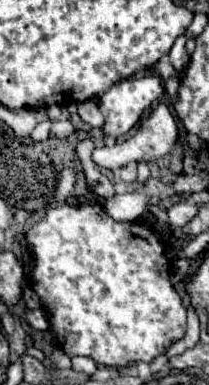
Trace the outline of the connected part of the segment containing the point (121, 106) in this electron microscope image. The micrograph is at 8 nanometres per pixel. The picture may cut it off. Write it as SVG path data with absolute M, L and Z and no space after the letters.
M145 75L143 79L139 81L123 81L115 87L111 87L105 95L99 97L97 105L99 105L99 111L103 113L105 117L105 123L103 123L103 133L109 135L109 137L121 137L125 135L143 115L143 111L155 101L155 99L161 99L163 97L163 85L161 85L161 79L155 77L155 75Z

